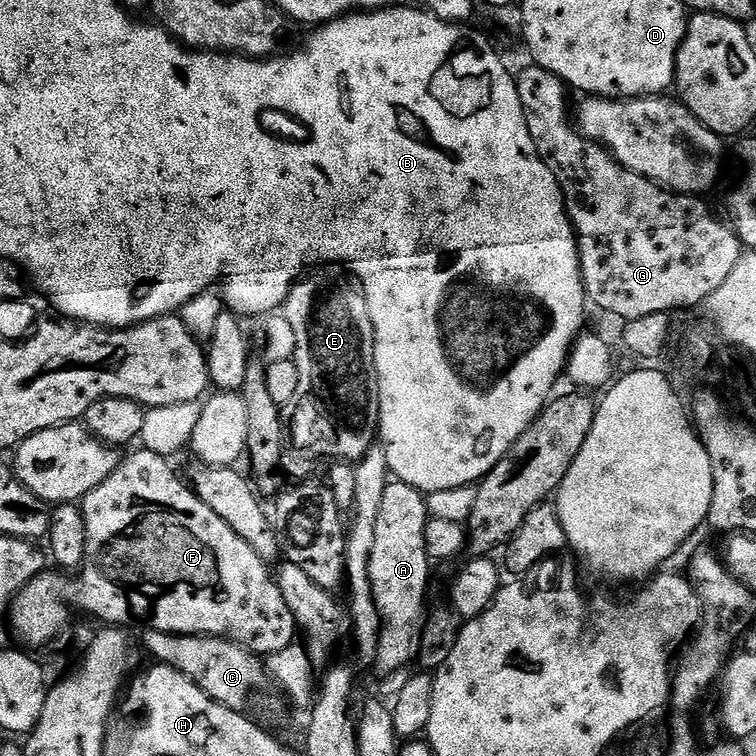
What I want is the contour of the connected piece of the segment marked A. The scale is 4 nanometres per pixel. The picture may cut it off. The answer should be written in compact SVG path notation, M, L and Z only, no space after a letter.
M389 482L382 494L382 507L378 509L378 523L374 525L374 550L370 550L370 586L374 594L374 602L380 611L382 625L374 668L384 676L415 661L416 651L420 645L420 635L424 632L426 623L424 599L428 596L428 564L430 565L430 557L426 550L426 526L429 519L425 493L409 484Z

